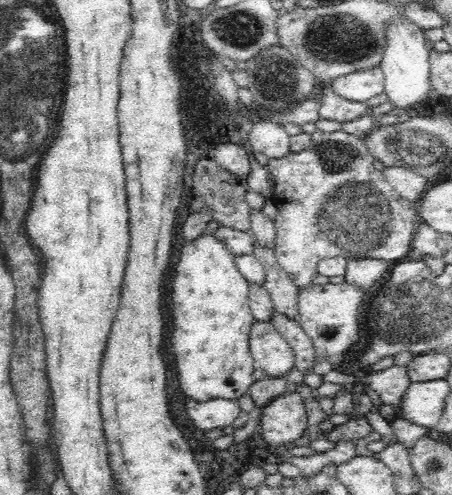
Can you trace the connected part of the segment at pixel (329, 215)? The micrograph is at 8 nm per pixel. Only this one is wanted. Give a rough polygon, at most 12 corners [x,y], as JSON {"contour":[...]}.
{"contour":[[316,129],[267,162],[273,252],[406,259],[420,222],[362,139]]}

